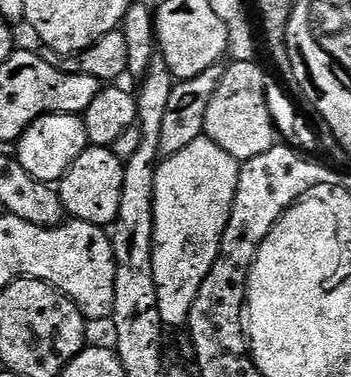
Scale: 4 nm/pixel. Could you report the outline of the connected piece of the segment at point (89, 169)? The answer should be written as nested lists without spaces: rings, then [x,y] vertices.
[[[87,147],[68,167],[56,185],[62,208],[75,221],[92,223],[103,227],[113,226],[116,215],[120,215],[120,194],[124,191],[124,162],[116,159],[113,148]]]

